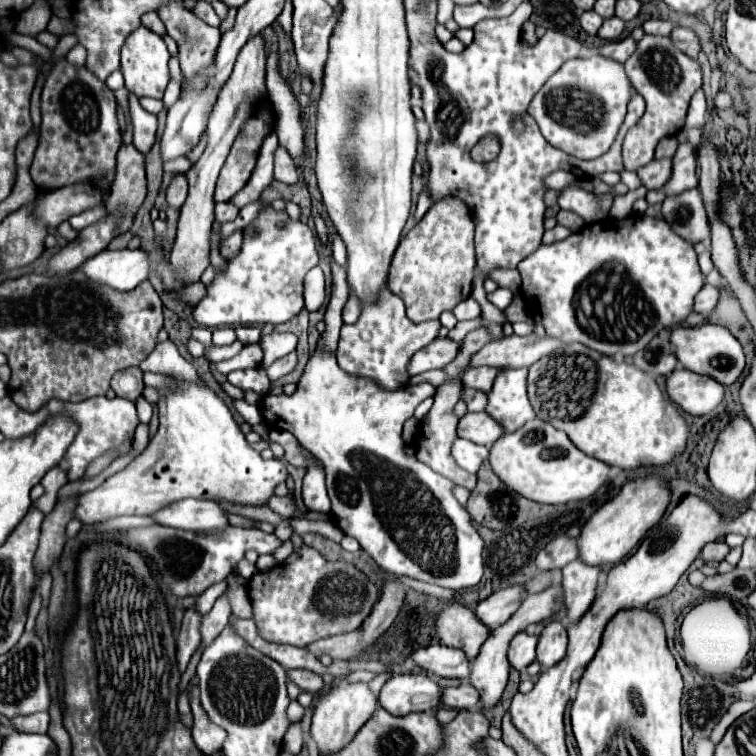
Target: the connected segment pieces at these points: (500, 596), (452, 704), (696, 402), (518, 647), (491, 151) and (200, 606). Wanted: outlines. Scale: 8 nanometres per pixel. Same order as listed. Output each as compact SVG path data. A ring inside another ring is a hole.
M510 586L510 588L498 590L486 600L482 600L476 606L474 614L488 628L500 626L516 612L516 606L520 606L522 602L522 594L524 594L522 586Z
M460 684L456 688L446 688L442 704L456 710L474 710L480 702L480 694L472 684Z
M676 368L666 380L666 392L684 412L694 416L710 414L724 398L724 388L710 376Z
M526 632L516 634L510 650L508 650L508 660L516 670L526 668L536 660L536 646L538 646L538 636L530 636Z
M494 134L484 136L474 148L472 148L472 158L480 162L492 162L500 154L500 138Z
M226 581L218 582L212 585L206 592L201 594L195 605L196 609L202 614L207 614L214 605L215 601L223 594L225 589L227 588Z

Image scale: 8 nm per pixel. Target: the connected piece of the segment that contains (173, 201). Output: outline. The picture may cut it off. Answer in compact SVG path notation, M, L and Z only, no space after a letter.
M186 173L177 174L165 191L168 205L179 211L187 198L188 189Z

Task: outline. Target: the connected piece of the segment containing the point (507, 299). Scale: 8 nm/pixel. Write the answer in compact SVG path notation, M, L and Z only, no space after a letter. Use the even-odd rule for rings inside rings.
M498 288L496 292L488 294L488 300L490 300L498 310L504 310L506 306L510 306L512 298L514 298L514 294L512 294L512 290L508 290L508 288Z

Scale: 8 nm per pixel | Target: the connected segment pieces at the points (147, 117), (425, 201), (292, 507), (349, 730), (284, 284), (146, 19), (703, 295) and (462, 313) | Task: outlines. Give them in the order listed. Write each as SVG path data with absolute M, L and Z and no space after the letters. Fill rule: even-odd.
M128 94L130 100L130 118L132 118L132 134L134 134L134 146L142 150L142 154L148 154L148 150L154 144L158 118L150 112L146 112L134 94Z
M424 190L424 192L420 194L420 200L418 200L418 206L416 206L416 214L414 214L416 222L420 222L420 220L424 218L424 214L428 212L428 208L430 208L430 206L432 206L432 198L430 198L428 190Z
M292 490L288 492L288 496L284 498L278 498L278 496L272 496L268 500L268 508L272 508L276 514L280 514L282 518L294 518L294 512L296 512L296 502L292 502Z
M342 682L336 688L332 688L314 708L314 716L312 716L312 738L318 744L318 750L322 754L330 754L332 750L340 750L344 748L350 738L354 738L354 734L360 730L360 726L364 726L364 722L374 714L378 706L378 696L370 690L370 686L366 682Z
M266 206L256 216L256 220L246 226L238 256L228 260L226 270L216 272L214 280L206 288L204 300L200 300L194 308L194 320L206 328L222 328L222 326L238 326L238 324L248 324L248 326L284 324L304 308L304 276L308 274L310 268L318 264L318 261L316 234L312 232L312 228L300 220L292 220L284 210L274 210L272 206ZM280 220L284 222L282 228L276 226Z
M152 10L152 12L146 12L144 16L142 16L142 24L146 26L146 28L150 28L150 30L154 30L156 34L160 34L160 36L164 36L166 34L166 28L164 28L164 24L162 24L162 20L158 18L158 14Z
M704 284L704 288L696 294L696 302L694 302L694 312L698 314L710 314L714 310L718 302L718 288Z
M470 296L469 298L462 300L454 310L454 316L460 320L471 320L481 315L480 305Z

